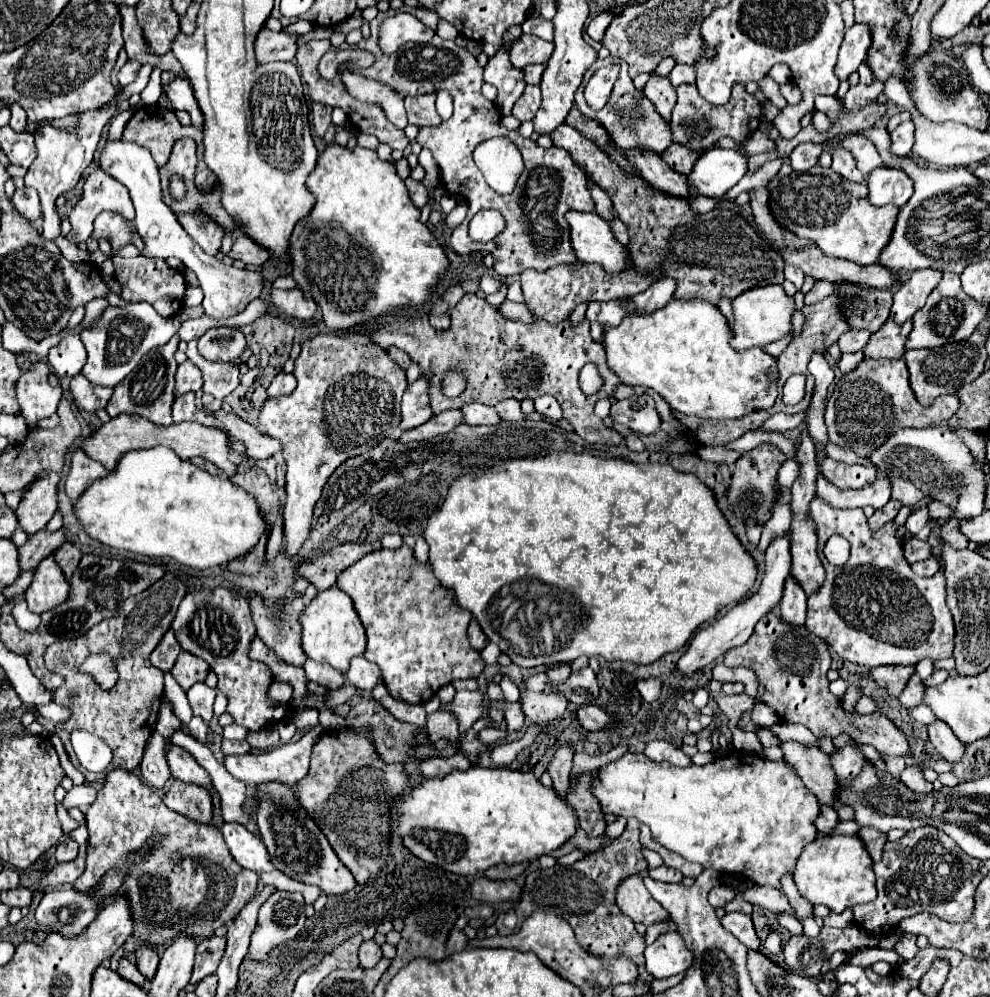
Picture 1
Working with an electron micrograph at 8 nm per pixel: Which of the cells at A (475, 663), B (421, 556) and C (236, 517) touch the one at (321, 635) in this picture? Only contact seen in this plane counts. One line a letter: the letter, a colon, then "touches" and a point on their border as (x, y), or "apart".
A: touches (357, 615)
B: apart
C: apart

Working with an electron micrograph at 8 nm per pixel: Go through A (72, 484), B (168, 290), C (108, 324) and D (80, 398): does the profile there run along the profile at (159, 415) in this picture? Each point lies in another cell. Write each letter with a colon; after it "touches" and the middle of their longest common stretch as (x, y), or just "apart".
A: apart
B: apart
C: touches (144, 355)
D: touches (110, 398)

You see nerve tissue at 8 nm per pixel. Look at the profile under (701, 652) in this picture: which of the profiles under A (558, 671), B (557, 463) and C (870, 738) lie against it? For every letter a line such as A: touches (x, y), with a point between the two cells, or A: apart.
A: apart
B: touches (707, 623)
C: touches (750, 635)

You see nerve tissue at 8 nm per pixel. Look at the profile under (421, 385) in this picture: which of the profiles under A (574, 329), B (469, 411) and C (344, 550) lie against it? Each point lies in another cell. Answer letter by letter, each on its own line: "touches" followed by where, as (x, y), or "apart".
A: touches (429, 392)
B: apart
C: apart

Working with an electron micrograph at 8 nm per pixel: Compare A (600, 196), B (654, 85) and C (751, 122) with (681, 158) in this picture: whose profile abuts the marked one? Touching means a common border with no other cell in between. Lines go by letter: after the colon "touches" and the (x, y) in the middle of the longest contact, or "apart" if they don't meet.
A: apart
B: apart
C: touches (688, 147)

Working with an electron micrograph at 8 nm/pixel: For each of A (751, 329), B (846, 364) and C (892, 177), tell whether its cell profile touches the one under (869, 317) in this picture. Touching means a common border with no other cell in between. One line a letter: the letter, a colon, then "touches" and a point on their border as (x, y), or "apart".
A: apart
B: apart
C: apart

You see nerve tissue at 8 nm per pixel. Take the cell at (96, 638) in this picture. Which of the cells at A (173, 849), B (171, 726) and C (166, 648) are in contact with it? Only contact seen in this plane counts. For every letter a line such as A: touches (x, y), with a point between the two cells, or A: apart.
A: touches (114, 769)
B: touches (159, 705)
C: touches (153, 650)

